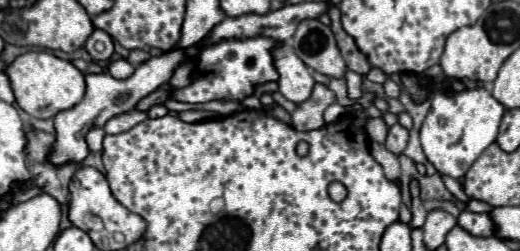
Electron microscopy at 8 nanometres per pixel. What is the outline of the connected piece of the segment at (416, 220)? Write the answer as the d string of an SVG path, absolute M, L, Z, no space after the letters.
M411 182L411 196L413 196L413 206L411 206L411 228L423 228L425 218L427 218L427 210L423 208L423 202L419 198L419 186L417 182Z

